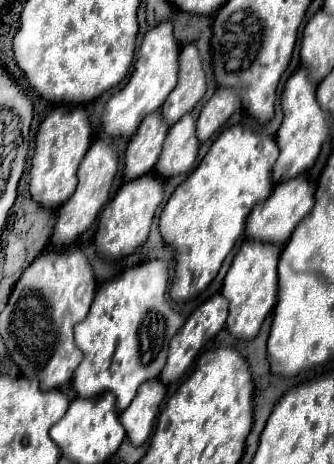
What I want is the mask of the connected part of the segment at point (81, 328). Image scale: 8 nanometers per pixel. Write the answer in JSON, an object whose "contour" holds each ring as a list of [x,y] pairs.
{"contour":[[[163,259],[145,261],[121,275],[103,283],[97,289],[89,315],[75,327],[75,345],[83,351],[83,361],[75,371],[73,389],[79,397],[93,397],[101,391],[111,391],[117,397],[117,409],[123,411],[133,401],[143,383],[143,369],[139,369],[139,337],[137,329],[149,311],[161,313],[167,325],[167,337],[183,325],[183,317],[167,303],[169,265]]]}

